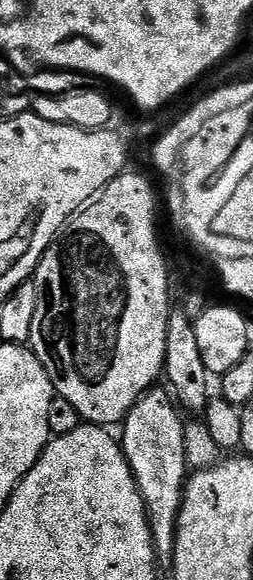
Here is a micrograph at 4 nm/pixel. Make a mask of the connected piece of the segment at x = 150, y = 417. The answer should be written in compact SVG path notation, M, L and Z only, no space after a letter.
M150 390L138 400L135 408L131 408L120 427L122 430L121 434L119 433L119 441L127 464L137 481L139 492L143 496L157 561L169 564L173 560L177 517L185 495L189 465L185 459L185 422L183 417L181 418L182 411L175 405L174 399L162 390Z

